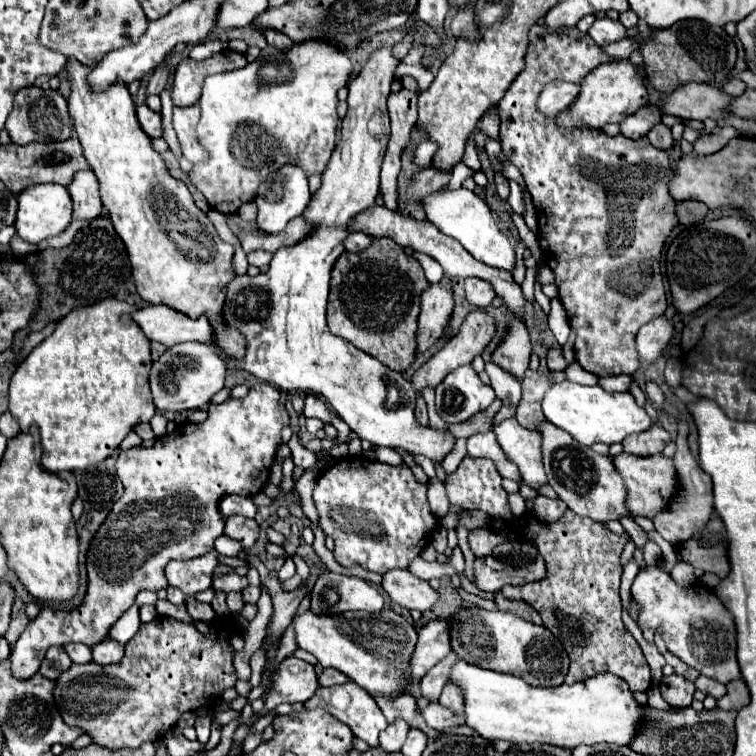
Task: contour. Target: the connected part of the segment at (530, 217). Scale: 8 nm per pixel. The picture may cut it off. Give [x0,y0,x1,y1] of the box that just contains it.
[524,194,538,230]

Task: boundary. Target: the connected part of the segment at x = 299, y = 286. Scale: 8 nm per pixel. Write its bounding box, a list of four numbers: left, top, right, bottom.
[224,46,456,462]

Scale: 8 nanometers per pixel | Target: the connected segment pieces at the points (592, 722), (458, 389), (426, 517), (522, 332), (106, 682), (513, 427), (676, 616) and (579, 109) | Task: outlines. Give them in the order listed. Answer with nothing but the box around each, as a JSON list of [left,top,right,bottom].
[[448,660,642,748],[436,364,496,424],[314,458,436,572],[492,318,532,378],[54,616,236,750],[494,418,546,488],[632,566,740,684],[556,60,648,132]]

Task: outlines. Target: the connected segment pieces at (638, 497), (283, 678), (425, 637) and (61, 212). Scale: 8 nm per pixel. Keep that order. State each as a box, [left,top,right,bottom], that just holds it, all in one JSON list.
[[612,454,676,518],[258,656,316,715],[406,620,450,686],[16,184,72,244]]

